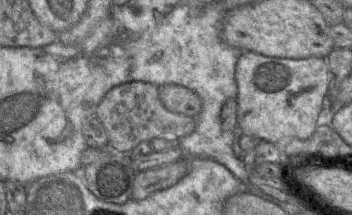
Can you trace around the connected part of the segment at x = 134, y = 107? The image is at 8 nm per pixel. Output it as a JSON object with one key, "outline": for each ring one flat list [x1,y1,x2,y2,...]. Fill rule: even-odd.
{"outline":[[131,81,110,89,100,101,95,115,106,130,109,149,118,153,130,153,139,143,150,142,163,134,183,138,196,128,196,117,167,110,160,100,158,87,142,81]]}

